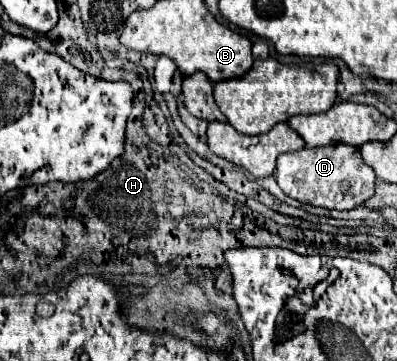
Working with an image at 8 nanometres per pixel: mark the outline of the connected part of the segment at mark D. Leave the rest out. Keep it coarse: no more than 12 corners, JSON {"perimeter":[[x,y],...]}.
{"perimeter":[[359,147],[277,157],[277,183],[303,205],[351,211],[375,193]]}

